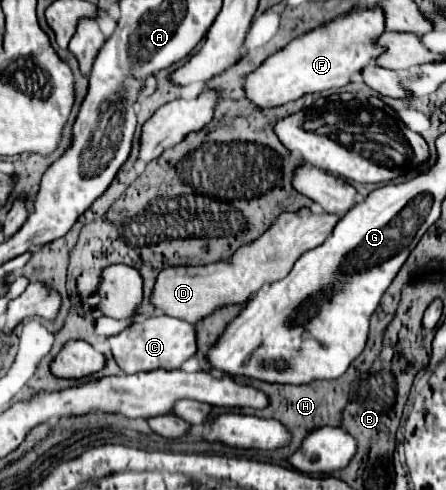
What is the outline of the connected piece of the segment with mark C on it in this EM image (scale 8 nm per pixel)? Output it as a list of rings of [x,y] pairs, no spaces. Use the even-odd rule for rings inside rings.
[[[153,316],[145,320],[133,320],[131,326],[127,326],[123,332],[119,332],[117,336],[109,336],[109,346],[111,346],[113,360],[125,374],[147,372],[155,368],[175,370],[175,368],[181,368],[181,364],[197,352],[193,324],[175,320],[171,316]]]

